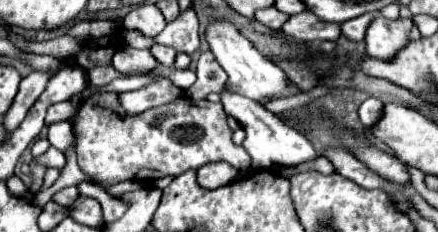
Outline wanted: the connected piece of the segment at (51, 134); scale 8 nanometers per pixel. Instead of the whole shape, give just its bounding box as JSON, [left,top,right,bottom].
[48,120,74,152]

